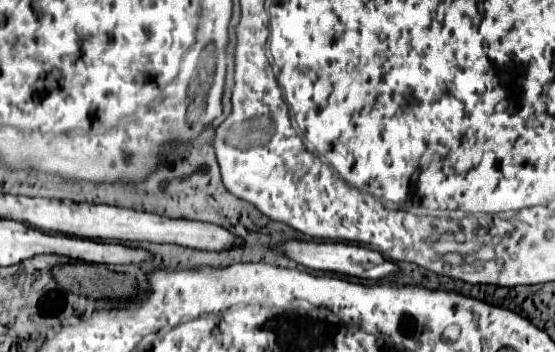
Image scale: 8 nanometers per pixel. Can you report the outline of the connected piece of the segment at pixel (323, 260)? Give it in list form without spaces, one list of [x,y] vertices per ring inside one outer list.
[[[292,240],[282,244],[282,250],[286,252],[288,258],[296,260],[298,264],[312,268],[312,270],[332,270],[338,274],[350,274],[350,276],[358,276],[358,278],[370,278],[370,280],[382,280],[382,278],[392,278],[400,272],[398,264],[392,260],[386,260],[380,252],[362,248],[362,246],[350,246],[350,244],[332,244],[332,242],[324,242],[324,244],[316,244],[316,242],[300,242],[300,240]]]

